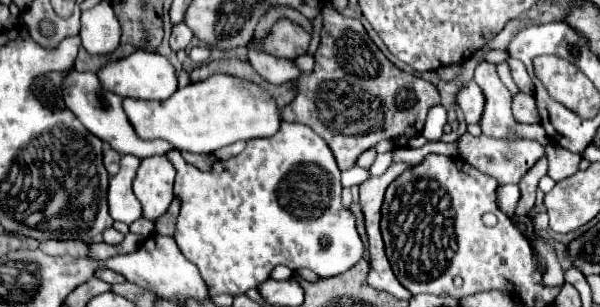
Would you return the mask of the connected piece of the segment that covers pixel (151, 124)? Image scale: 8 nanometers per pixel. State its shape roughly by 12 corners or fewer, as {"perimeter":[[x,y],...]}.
{"perimeter":[[216,73],[124,99],[142,139],[212,153],[280,129],[274,97]]}

